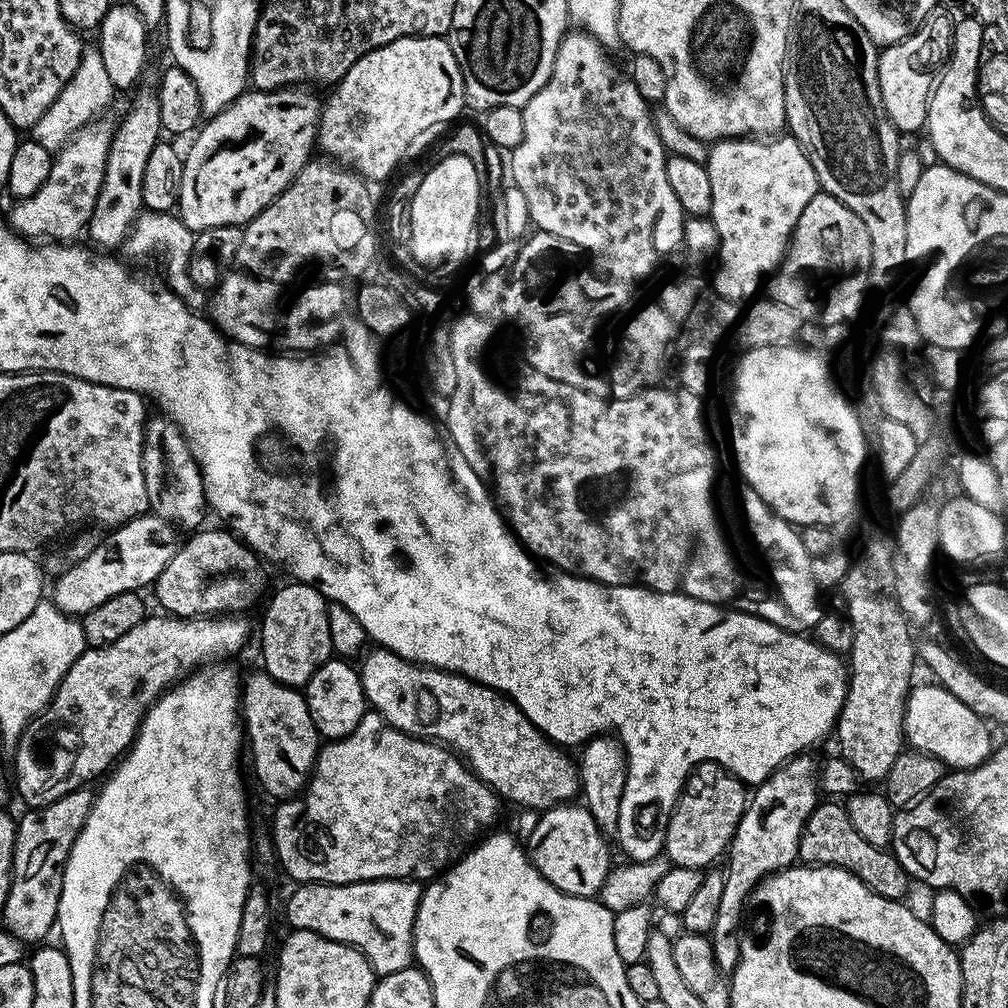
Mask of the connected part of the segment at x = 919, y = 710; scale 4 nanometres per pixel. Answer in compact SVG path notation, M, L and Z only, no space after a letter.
M924 684L916 686L908 693L908 702L904 706L904 737L907 747L927 756L933 756L940 760L944 766L952 770L963 770L965 768L976 768L982 761L987 760L994 751L994 743L988 737L989 725L981 717L970 710L966 705L947 691L947 689L936 684Z

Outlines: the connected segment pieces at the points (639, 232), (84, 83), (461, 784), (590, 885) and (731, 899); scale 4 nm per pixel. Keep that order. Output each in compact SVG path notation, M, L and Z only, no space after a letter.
M572 30L565 35L546 86L522 109L522 142L510 152L511 183L522 190L529 221L539 231L566 238L589 257L597 256L599 267L613 281L633 282L646 279L675 248L681 247L686 213L670 186L666 174L669 153L658 138L648 101L638 94L632 80L612 73L605 55L604 45L588 32Z
M98 50L85 51L80 58L78 70L66 82L62 94L58 94L56 101L38 118L38 122L30 130L31 139L37 140L42 146L50 150L59 150L88 124L99 121L100 116L112 104L112 86L109 75L106 74L105 63L102 62L102 54Z
M368 710L365 711L362 722L358 722L358 726L354 726L354 730L346 738L333 740L321 747L320 753L316 756L316 765L312 767L311 777L302 793L302 799L289 799L287 802L281 803L279 807L276 817L270 820L270 831L272 844L276 848L276 859L282 872L300 884L367 884L386 880L428 882L439 877L441 873L451 868L453 863L460 859L465 849L481 833L493 827L491 824L495 822L496 815L500 812L502 801L496 795L495 790L480 781L472 773L471 768L452 749L430 740L420 740L416 736L392 728L379 714Z
M576 802L559 804L557 808L549 808L537 820L540 821L533 826L532 833L526 839L526 851L532 867L559 892L571 896L595 897L602 882L606 882L614 861L608 853L609 841L587 808Z
M800 753L787 761L782 767L777 768L753 789L750 799L745 805L742 819L735 828L734 838L731 840L726 853L727 866L724 866L724 882L722 898L719 899L718 915L715 918L715 926L710 933L712 953L718 971L721 975L730 976L736 970L740 959L742 940L739 940L736 932L740 924L742 910L749 896L755 891L755 887L761 880L775 872L783 871L791 867L798 858L800 851L800 836L804 829L806 818L810 816L820 802L818 789L818 766L809 753Z

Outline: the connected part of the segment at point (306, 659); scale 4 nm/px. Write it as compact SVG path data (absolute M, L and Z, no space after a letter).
M287 583L267 597L268 609L260 624L260 656L264 659L263 671L270 678L300 690L310 682L314 670L334 656L328 621L329 601L314 586Z

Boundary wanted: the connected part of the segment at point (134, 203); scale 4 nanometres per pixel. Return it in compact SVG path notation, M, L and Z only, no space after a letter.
M151 87L149 89L144 88L133 98L132 105L128 108L128 113L120 120L120 125L115 125L114 128L106 160L106 170L102 178L102 190L98 194L98 202L94 206L92 221L90 221L86 229L87 239L92 239L93 242L91 241L91 243L97 249L116 250L112 248L118 247L127 236L129 239L136 219L140 217L140 213L144 208L144 203L142 202L142 177L144 171L146 171L146 162L150 159L150 150L154 150L154 146L161 143L161 140L162 129L160 127L160 115L158 114L158 98Z

